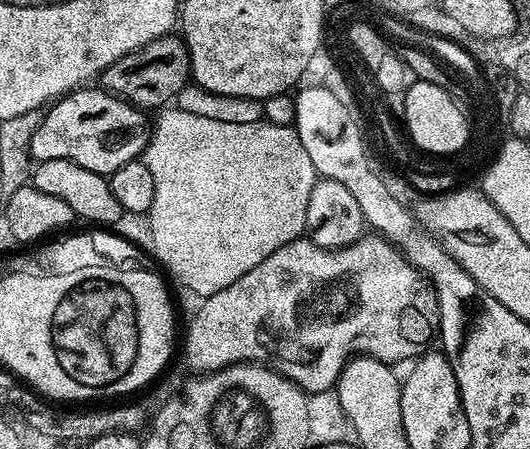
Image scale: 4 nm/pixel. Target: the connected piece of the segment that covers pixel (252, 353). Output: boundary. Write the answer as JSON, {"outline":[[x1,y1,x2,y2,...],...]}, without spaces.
{"outline":[[364,234,343,248,322,248,309,238,300,238,273,250,265,262,257,262,233,286,206,297,202,309,187,325,183,352,192,373,254,362,274,368,308,394,330,393,339,383,343,365,356,354,389,365,418,357,430,345,431,335,436,335,439,298,423,273,382,235]]}

